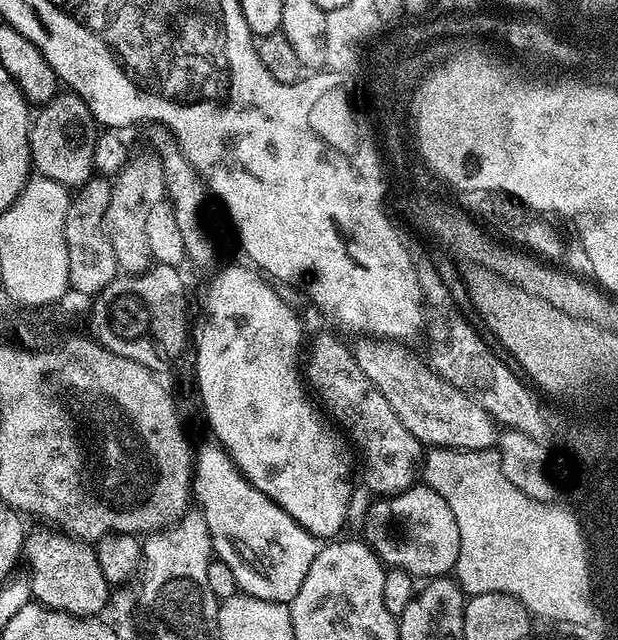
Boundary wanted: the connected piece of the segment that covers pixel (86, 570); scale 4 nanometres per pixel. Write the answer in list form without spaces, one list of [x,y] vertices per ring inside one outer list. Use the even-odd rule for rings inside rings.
[[[65,532],[57,536],[59,538],[46,538],[36,543],[30,554],[33,601],[50,610],[68,612],[77,618],[90,618],[91,611],[104,608],[104,600],[109,596],[111,587],[104,580],[104,572],[100,572],[93,545],[71,538]]]

